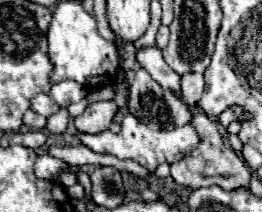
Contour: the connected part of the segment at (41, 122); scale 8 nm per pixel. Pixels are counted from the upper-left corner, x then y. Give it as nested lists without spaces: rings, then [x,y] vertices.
[[[28,109],[28,111],[24,113],[24,125],[26,125],[28,129],[36,129],[36,131],[40,131],[40,129],[46,127],[46,119],[44,119],[42,115],[34,113],[32,109]]]

